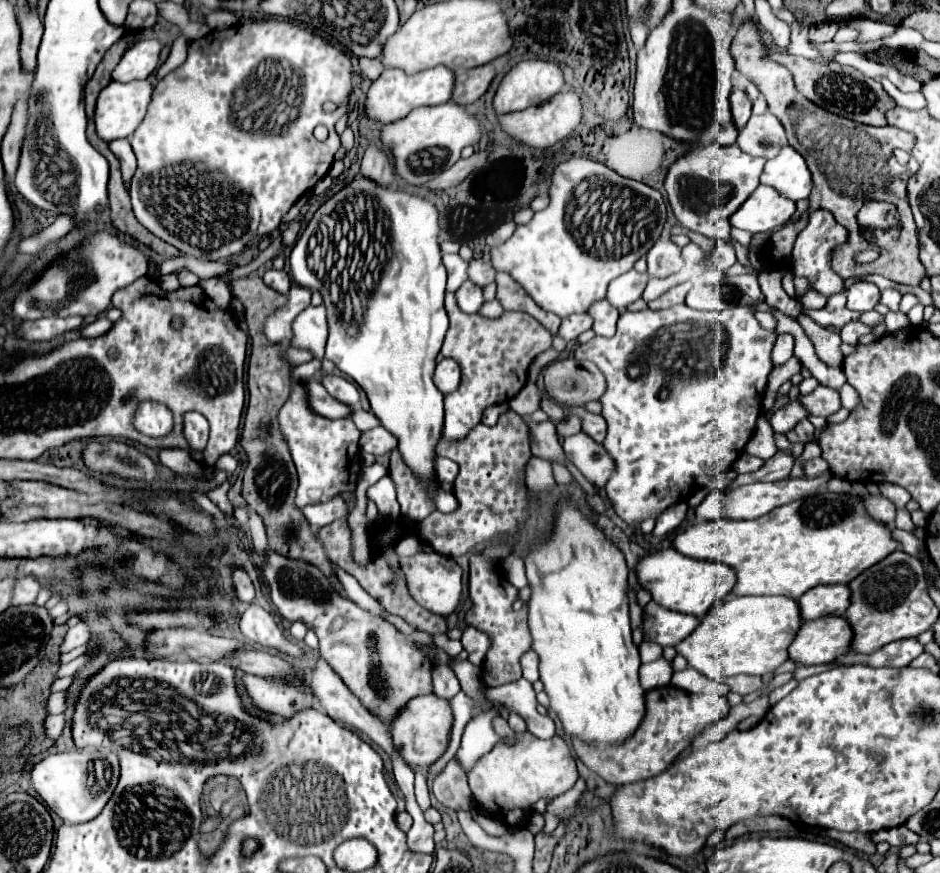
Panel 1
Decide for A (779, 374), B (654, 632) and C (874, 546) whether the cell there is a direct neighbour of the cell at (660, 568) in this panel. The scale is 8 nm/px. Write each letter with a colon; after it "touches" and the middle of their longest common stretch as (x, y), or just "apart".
A: apart
B: touches (676, 610)
C: touches (710, 560)

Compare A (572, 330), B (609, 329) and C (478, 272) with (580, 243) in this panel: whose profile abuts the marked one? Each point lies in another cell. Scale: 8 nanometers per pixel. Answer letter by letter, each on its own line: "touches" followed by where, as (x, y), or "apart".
A: touches (574, 313)
B: touches (594, 302)
C: touches (493, 265)

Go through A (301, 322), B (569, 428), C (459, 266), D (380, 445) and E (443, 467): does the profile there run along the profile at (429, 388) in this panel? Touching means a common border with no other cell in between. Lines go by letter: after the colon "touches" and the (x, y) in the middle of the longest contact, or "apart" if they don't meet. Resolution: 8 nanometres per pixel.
A: touches (327, 337)
B: apart
C: touches (446, 272)
D: touches (391, 434)
E: touches (434, 465)

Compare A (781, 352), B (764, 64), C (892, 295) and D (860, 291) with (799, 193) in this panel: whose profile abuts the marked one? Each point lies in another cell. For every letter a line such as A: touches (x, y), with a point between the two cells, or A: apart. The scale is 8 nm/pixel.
A: apart
B: touches (807, 166)
C: apart
D: apart

